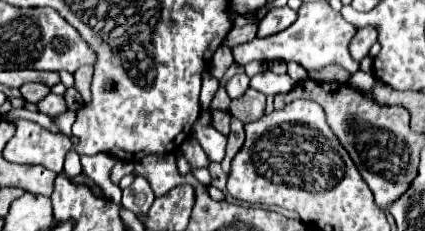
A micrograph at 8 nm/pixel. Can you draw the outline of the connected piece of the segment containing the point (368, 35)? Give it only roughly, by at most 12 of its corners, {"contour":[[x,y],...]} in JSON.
{"contour":[[375,26],[357,30],[351,56],[359,62],[377,42]]}

